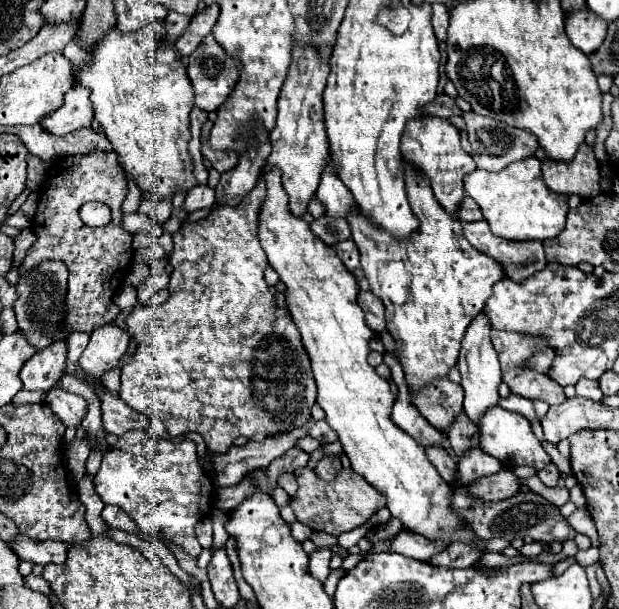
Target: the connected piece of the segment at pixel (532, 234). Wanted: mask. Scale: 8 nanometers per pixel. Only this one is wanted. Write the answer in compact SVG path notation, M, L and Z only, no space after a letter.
M535 156L509 164L501 172L475 170L465 178L465 192L483 210L485 222L495 236L507 240L547 240L565 228L569 196L549 190L541 176L541 162Z

